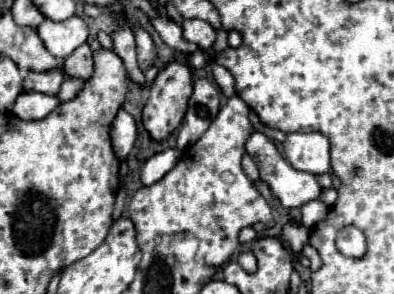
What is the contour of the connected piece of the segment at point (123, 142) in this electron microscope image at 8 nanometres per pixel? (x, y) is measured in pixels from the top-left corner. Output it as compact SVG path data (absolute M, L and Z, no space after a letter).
M120 110L116 120L114 120L114 128L110 132L112 136L112 144L114 144L114 152L120 160L126 160L128 152L132 150L134 146L134 140L136 140L136 124L134 124L134 118Z

